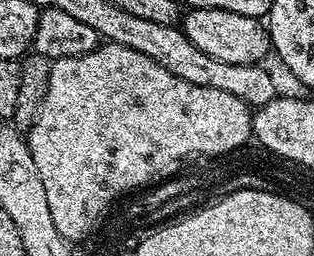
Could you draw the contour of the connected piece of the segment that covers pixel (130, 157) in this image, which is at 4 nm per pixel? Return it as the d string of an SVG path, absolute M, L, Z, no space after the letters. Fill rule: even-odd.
M105 41L80 56L55 59L52 63L50 84L46 88L46 96L42 100L40 110L36 113L32 125L27 127L26 141L30 148L30 156L34 156L34 165L38 167L38 176L42 176L42 184L46 191L46 204L50 207L50 216L54 220L54 225L58 227L58 232L65 238L70 234L84 234L89 223L92 223L92 220L100 213L101 207L108 203L112 195L124 190L127 186L135 186L138 183L138 142L170 142L172 156L187 153L190 151L190 146L204 146L208 151L210 148L206 144L208 132L202 132L202 100L216 100L216 98L226 100L218 88L190 84L186 80L174 76L174 72L168 72L166 68L162 68L162 64L158 64L150 56L144 56L142 52L136 52L134 48L128 48L117 42Z

